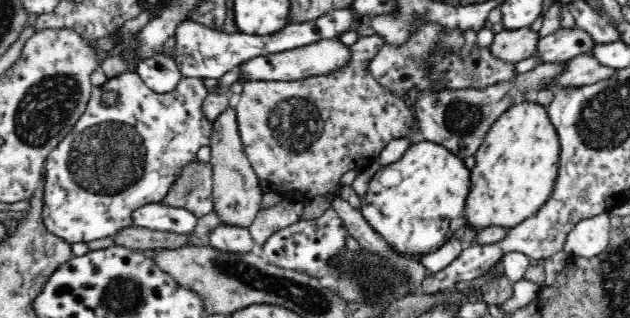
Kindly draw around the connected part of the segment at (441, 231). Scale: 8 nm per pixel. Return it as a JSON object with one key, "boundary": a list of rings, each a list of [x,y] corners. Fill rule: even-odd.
{"boundary":[[[421,140],[414,146],[409,146],[408,150],[396,161],[388,166],[380,167],[371,178],[367,193],[361,201],[360,212],[362,218],[366,219],[368,225],[374,229],[374,231],[380,233],[380,237],[384,238],[384,241],[388,243],[388,246],[398,254],[430,254],[438,253],[441,246],[444,246],[450,239],[453,238],[455,232],[462,228],[465,222],[465,206],[470,192],[470,186],[472,181],[470,180],[470,170],[464,165],[464,160],[456,157],[456,155],[450,153],[450,151],[444,149],[442,146],[427,142],[427,140]]]}

